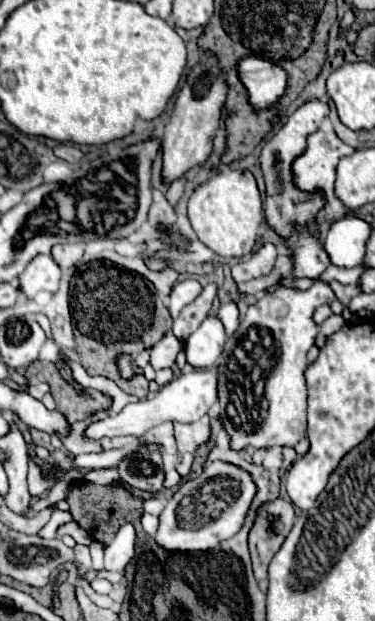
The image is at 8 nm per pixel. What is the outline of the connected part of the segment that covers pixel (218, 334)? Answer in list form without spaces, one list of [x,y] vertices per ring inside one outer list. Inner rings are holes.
[[[208,316],[200,328],[190,334],[190,338],[184,342],[186,348],[186,360],[192,368],[210,368],[218,356],[224,350],[226,334],[222,328],[222,322],[216,316]]]

